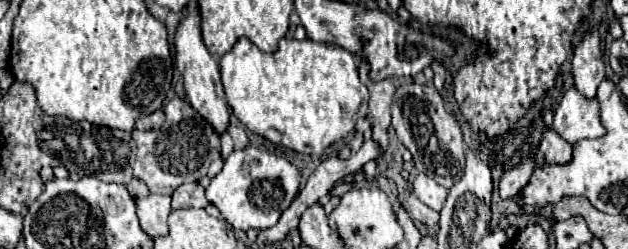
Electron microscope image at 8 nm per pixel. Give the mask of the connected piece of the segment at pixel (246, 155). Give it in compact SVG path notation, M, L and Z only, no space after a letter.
M248 145L246 149L234 149L224 169L206 187L206 199L216 205L222 217L234 227L234 231L270 229L278 223L282 211L294 201L300 185L300 171L286 157L278 157L272 151Z

